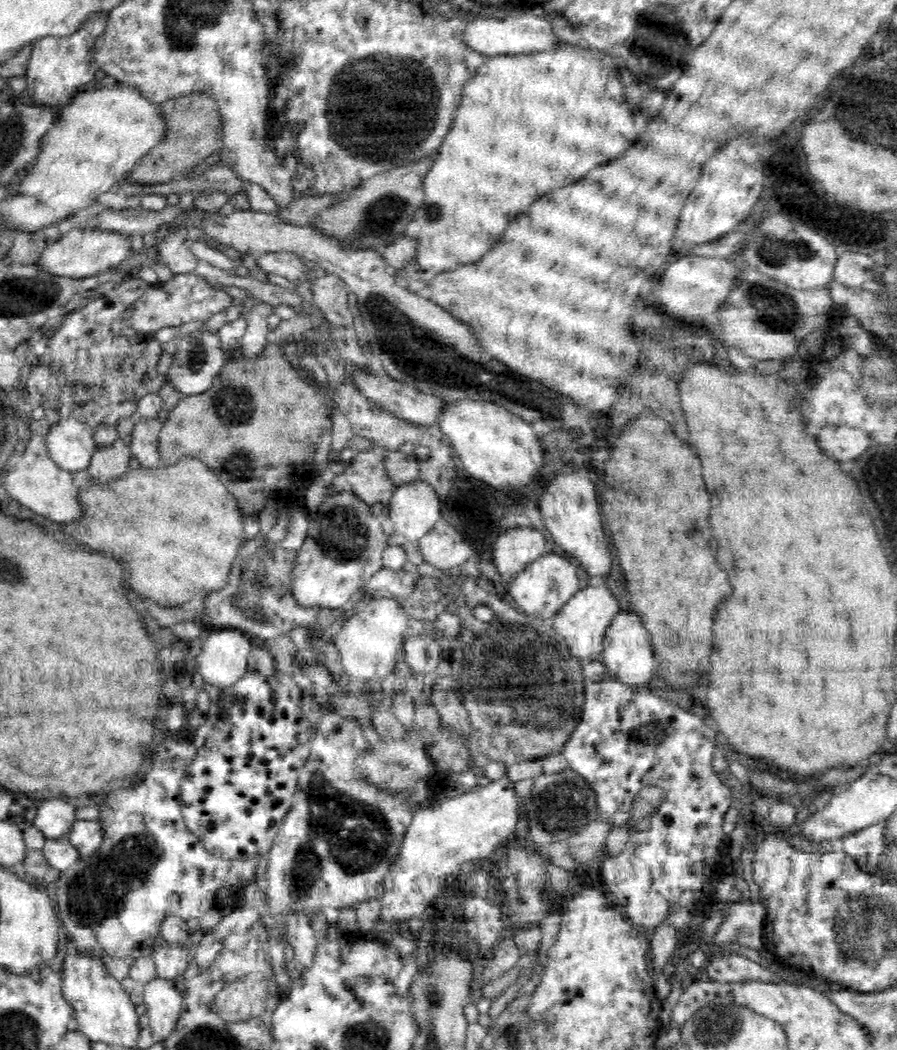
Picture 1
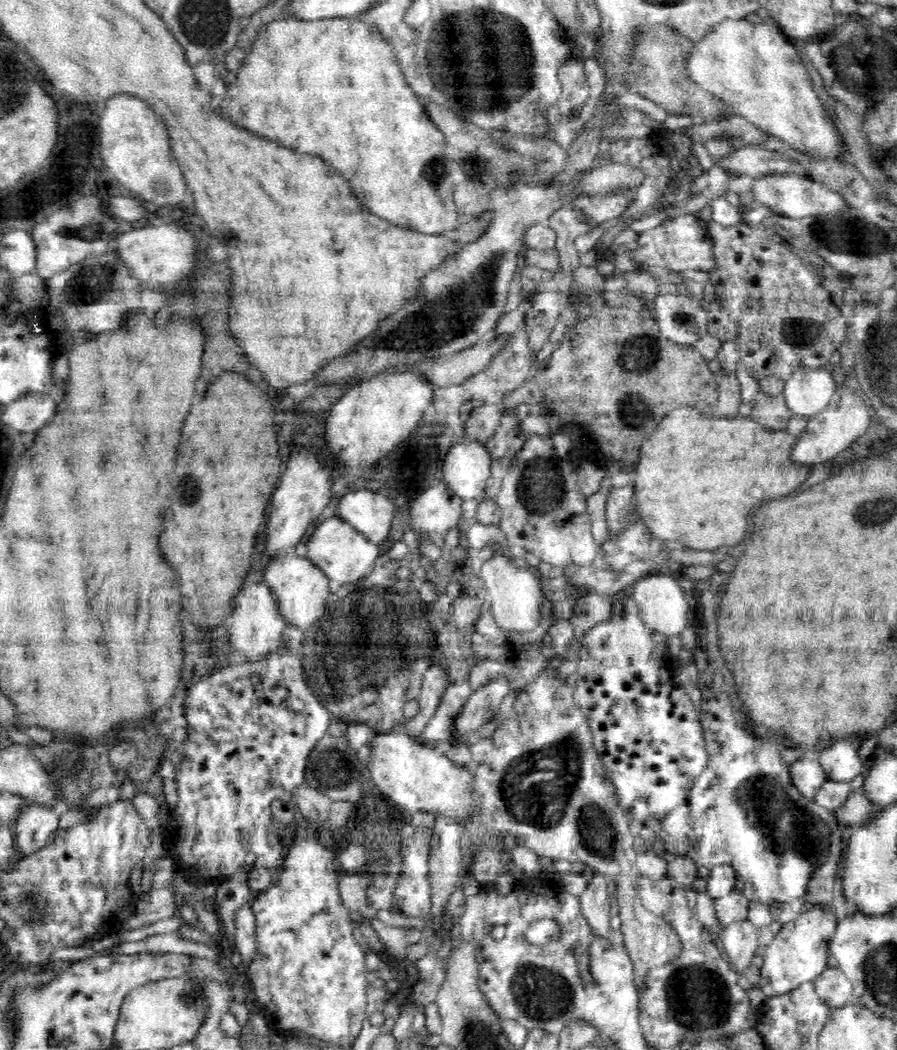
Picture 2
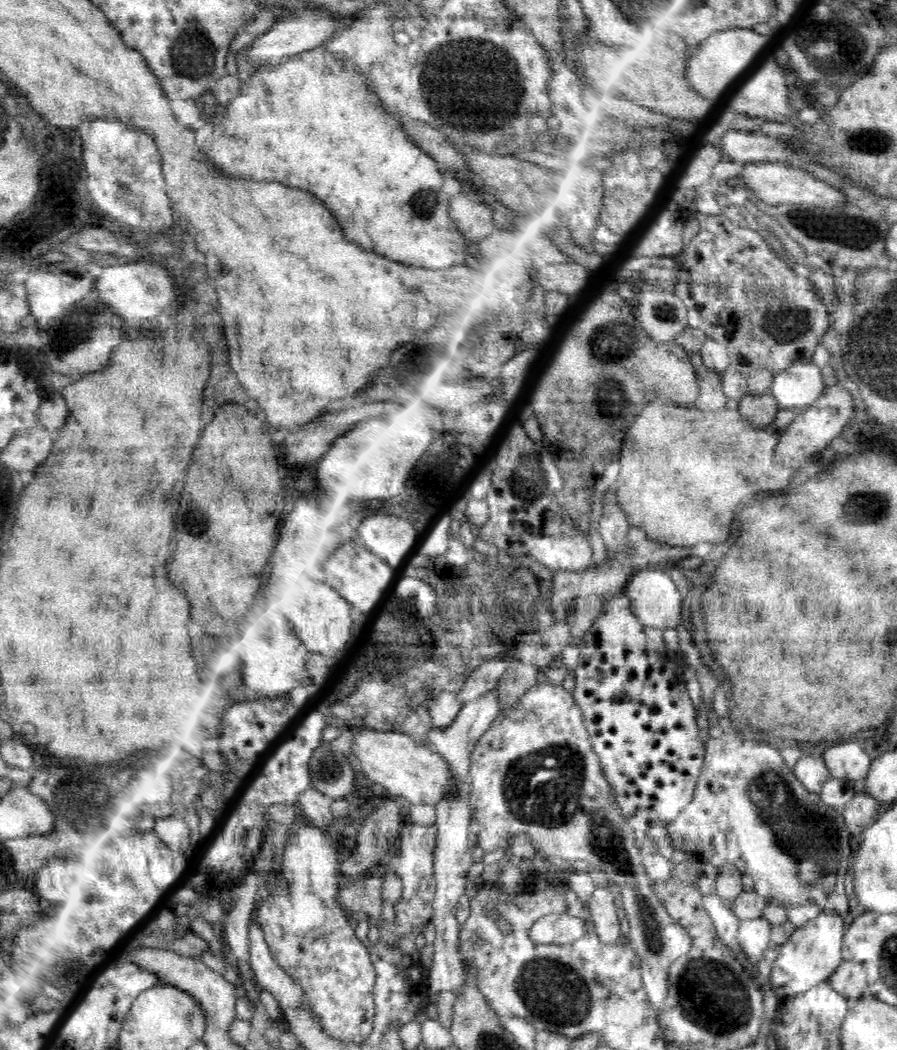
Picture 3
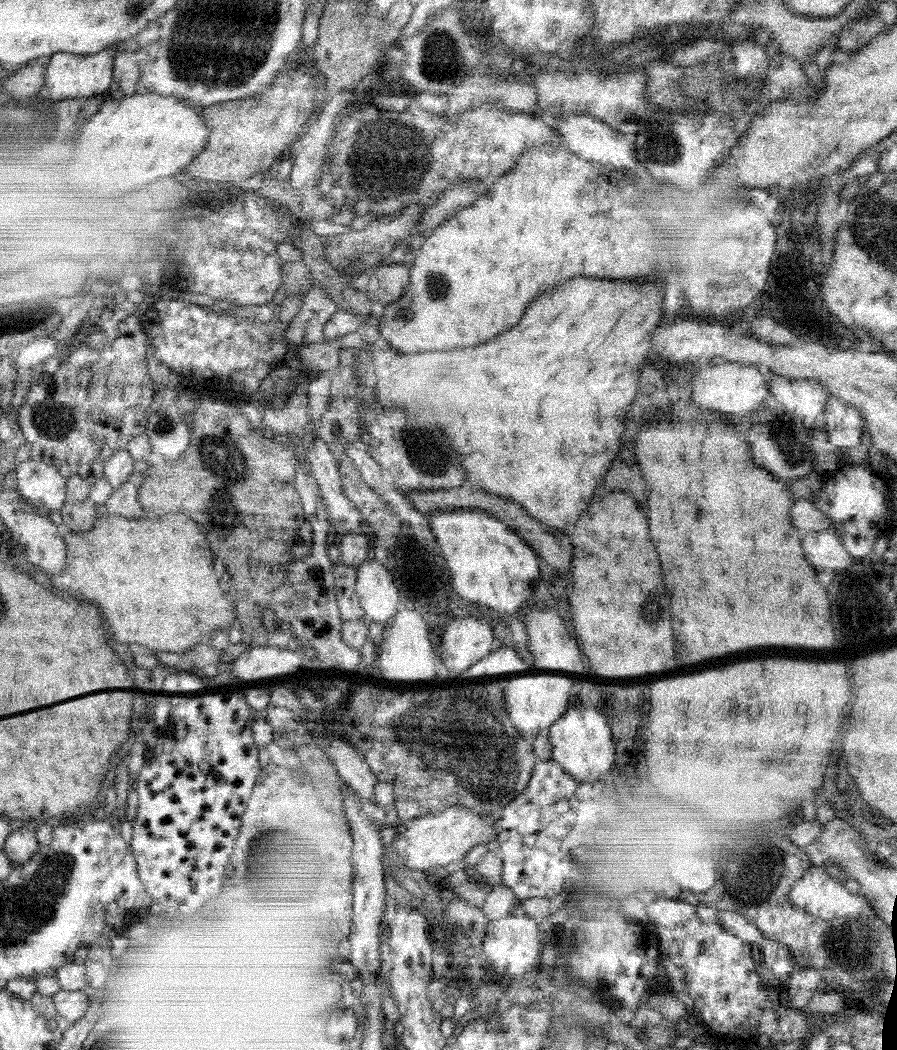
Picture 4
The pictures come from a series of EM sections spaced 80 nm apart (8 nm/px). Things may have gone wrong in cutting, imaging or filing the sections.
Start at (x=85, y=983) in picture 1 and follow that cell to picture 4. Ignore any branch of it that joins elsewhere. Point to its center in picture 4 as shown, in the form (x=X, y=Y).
(x=17, y=1032)

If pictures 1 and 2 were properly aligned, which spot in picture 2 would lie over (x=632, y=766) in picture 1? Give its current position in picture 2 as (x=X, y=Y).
(x=260, y=729)

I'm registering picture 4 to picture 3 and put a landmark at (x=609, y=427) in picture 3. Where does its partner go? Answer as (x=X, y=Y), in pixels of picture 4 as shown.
(x=220, y=535)

